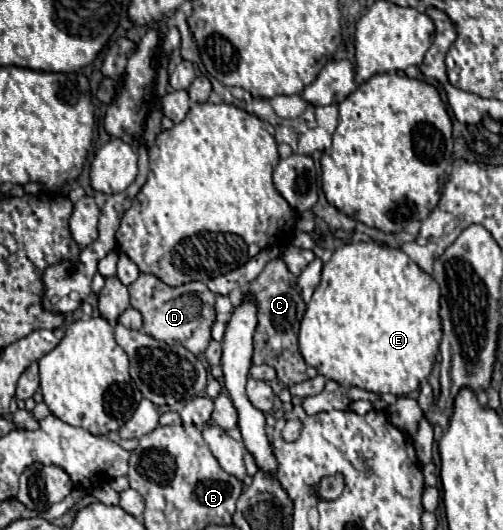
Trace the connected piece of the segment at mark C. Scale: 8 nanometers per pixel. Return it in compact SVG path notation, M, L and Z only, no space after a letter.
M273 259L265 265L261 275L245 289L245 295L253 295L257 299L257 351L253 353L253 365L271 365L277 371L277 379L285 385L295 385L305 379L307 363L299 351L299 323L305 313L305 301L297 291L297 277L287 269L281 259Z

